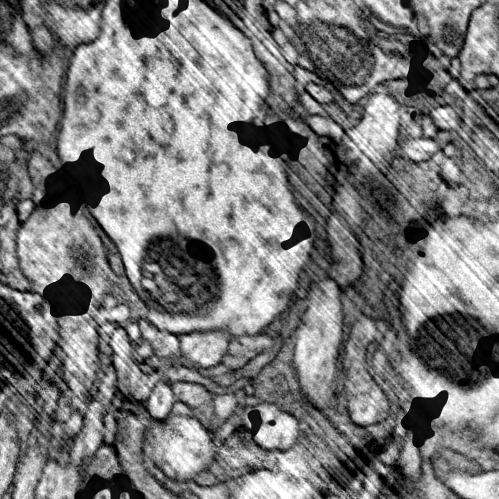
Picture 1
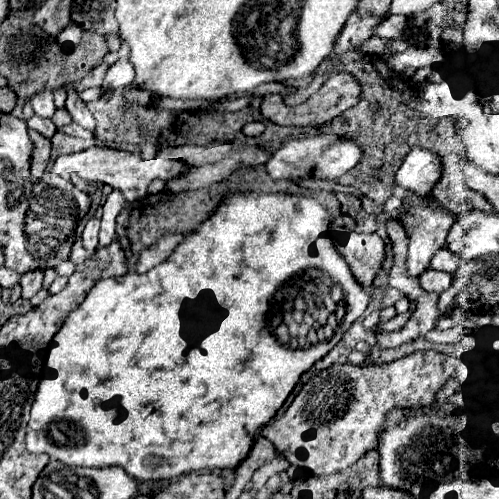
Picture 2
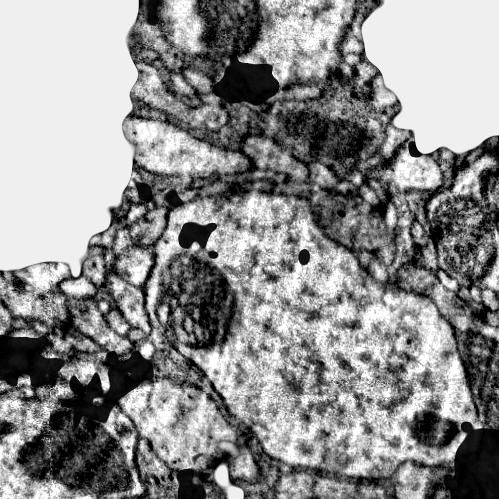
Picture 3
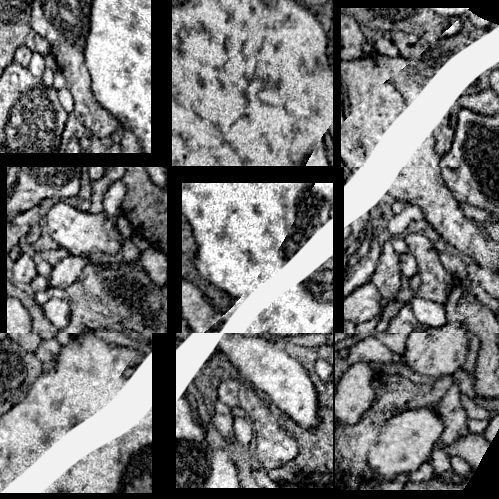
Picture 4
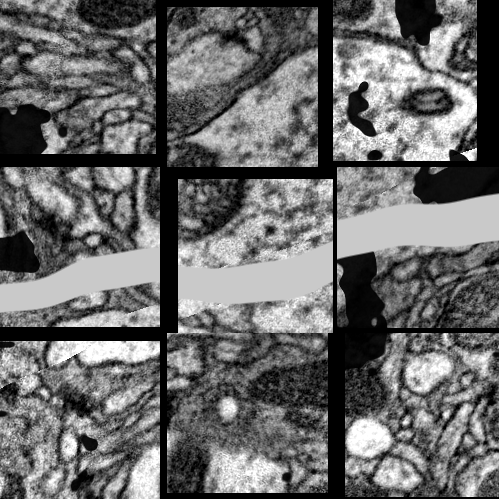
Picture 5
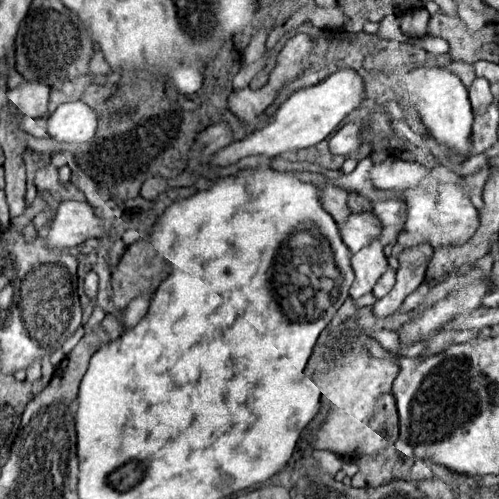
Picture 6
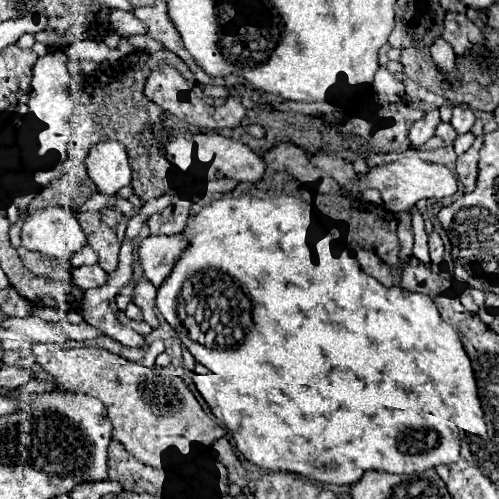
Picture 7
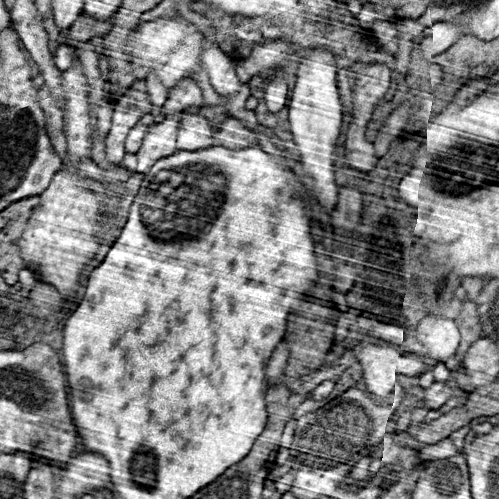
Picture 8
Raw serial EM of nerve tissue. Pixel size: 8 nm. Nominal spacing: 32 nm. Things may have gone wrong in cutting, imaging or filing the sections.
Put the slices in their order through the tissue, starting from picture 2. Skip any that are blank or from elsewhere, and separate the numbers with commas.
2, 7, 1, 4, 3, 8, 6, 5

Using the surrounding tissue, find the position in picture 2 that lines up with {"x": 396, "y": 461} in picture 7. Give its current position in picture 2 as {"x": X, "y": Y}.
{"x": 89, "y": 454}

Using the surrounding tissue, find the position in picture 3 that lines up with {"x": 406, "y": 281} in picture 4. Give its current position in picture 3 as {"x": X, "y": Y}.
{"x": 111, "y": 304}

